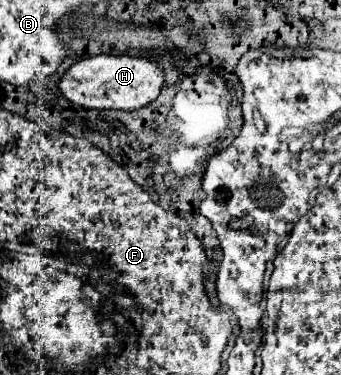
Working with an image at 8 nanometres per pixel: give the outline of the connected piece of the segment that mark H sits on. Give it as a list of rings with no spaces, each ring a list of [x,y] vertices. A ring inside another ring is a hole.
[[[101,54],[89,56],[75,62],[67,74],[59,82],[59,90],[63,96],[83,108],[97,108],[97,110],[139,110],[151,104],[163,86],[163,66],[159,62],[143,60],[137,56],[115,56],[115,54]]]

